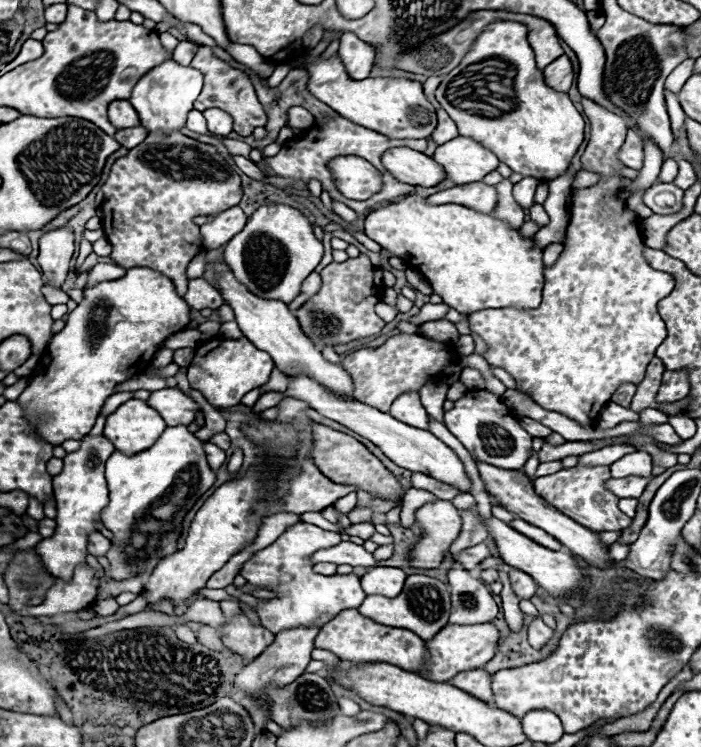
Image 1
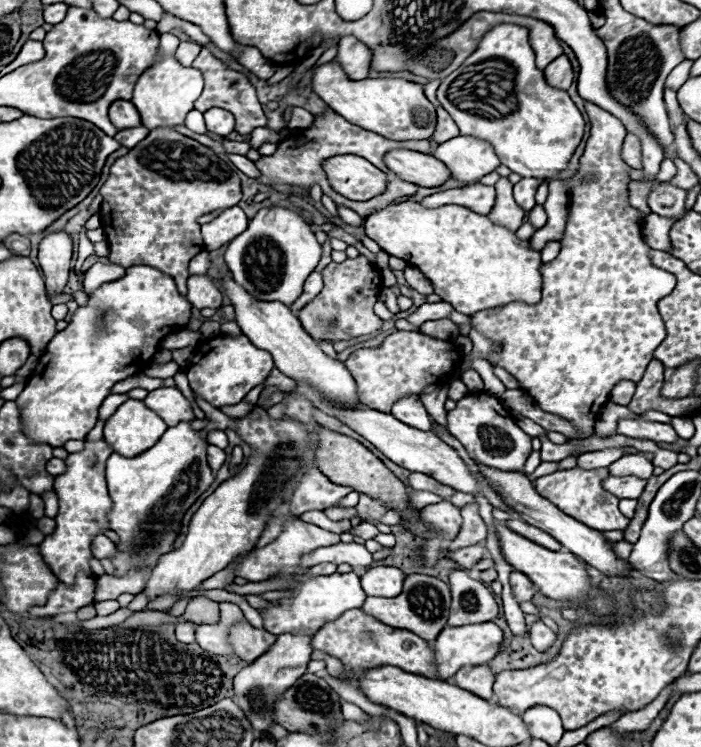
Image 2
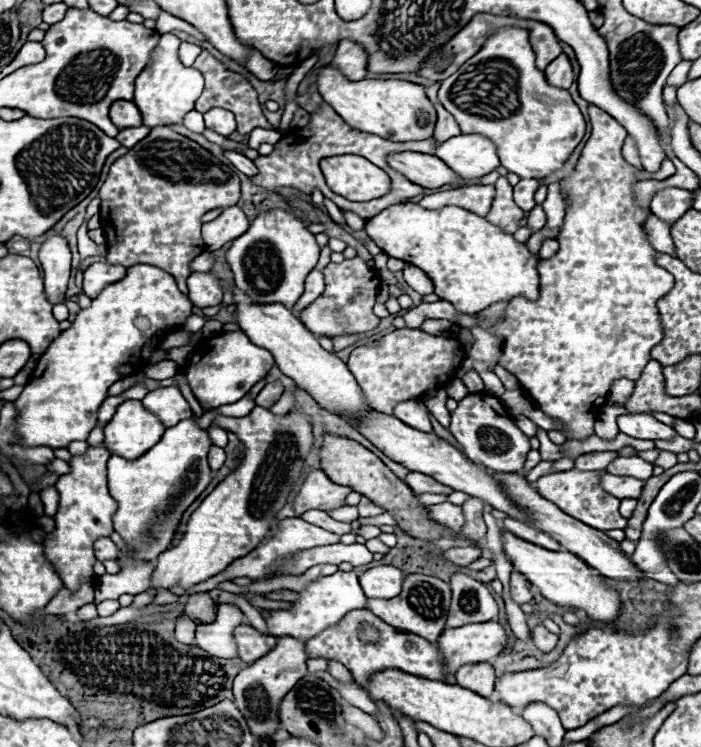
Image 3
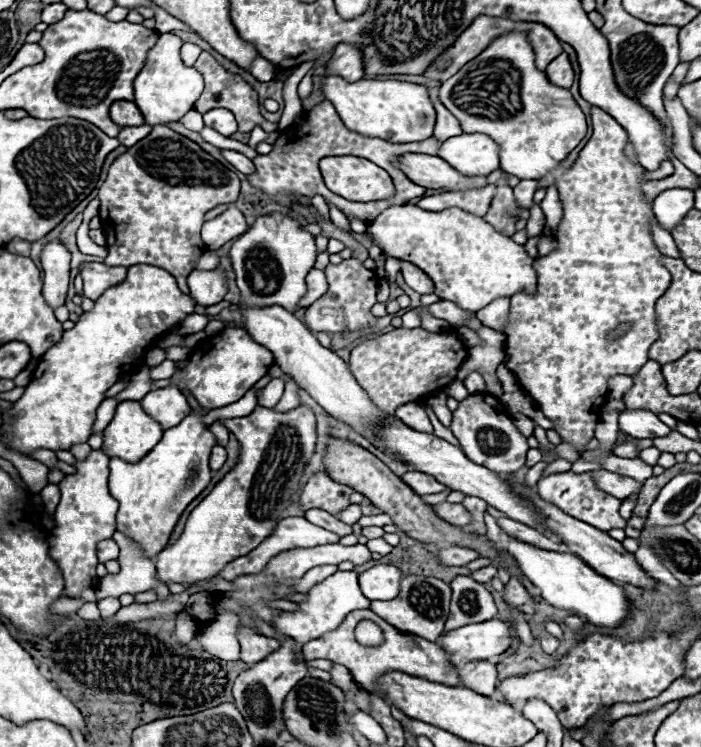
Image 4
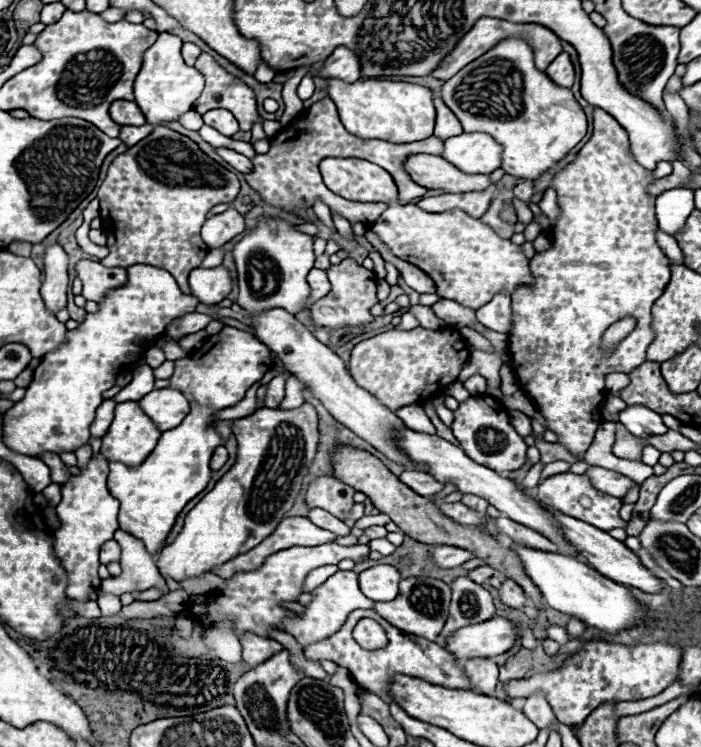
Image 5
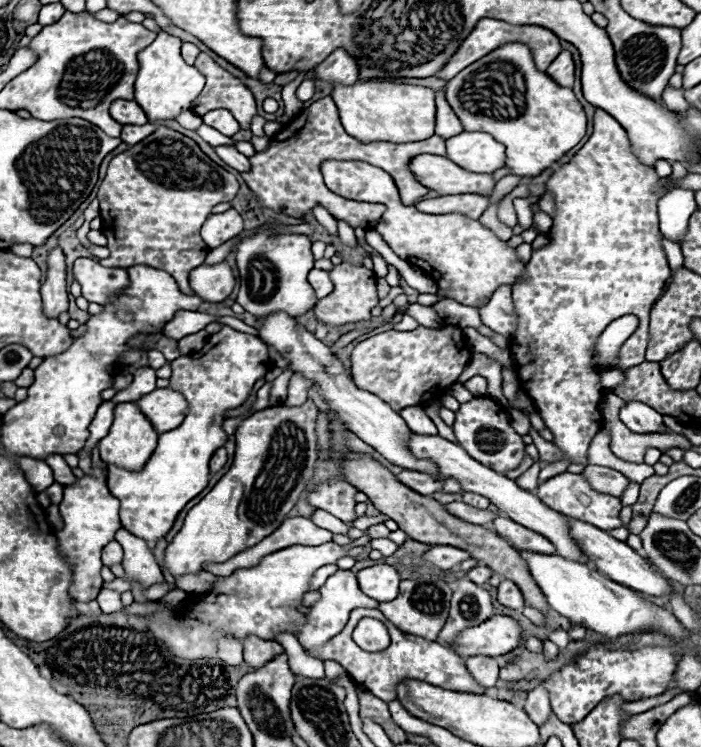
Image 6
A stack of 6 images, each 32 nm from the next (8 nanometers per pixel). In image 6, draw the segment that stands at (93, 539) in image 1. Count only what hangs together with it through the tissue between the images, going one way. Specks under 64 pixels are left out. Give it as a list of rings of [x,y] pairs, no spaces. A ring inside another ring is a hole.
[[[112,540],[108,546],[104,546],[104,550],[102,550],[102,562],[108,568],[114,566],[114,564],[122,564],[122,546],[116,540]]]

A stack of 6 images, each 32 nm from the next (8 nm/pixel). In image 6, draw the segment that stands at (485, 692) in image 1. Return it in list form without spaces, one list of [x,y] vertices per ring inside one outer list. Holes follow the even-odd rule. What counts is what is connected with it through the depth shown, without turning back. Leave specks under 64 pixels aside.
[[[470,656],[466,658],[466,666],[474,680],[486,688],[492,688],[498,680],[498,662],[492,656]]]

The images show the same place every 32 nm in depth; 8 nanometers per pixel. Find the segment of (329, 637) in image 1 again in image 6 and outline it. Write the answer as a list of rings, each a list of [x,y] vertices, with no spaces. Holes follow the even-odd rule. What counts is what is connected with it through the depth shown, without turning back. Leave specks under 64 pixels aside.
[[[368,608],[352,610],[346,628],[336,638],[326,642],[322,648],[308,650],[308,652],[314,658],[334,660],[334,662],[342,664],[346,668],[346,672],[352,676],[354,682],[358,682],[360,686],[364,686],[366,690],[370,690],[372,694],[376,694],[384,702],[392,702],[392,700],[398,698],[396,686],[400,684],[400,680],[406,680],[406,678],[424,680],[428,684],[434,684],[434,686],[440,686],[440,688],[448,688],[448,690],[456,690],[456,692],[468,692],[468,694],[486,694],[488,692],[484,686],[474,682],[474,678],[468,674],[468,670],[464,666],[464,660],[452,648],[446,648],[446,646],[442,646],[438,642],[430,642],[430,640],[424,640],[420,636],[412,636],[412,634],[406,634],[406,632],[398,630],[392,622],[384,620],[384,614],[380,614],[380,610],[376,610],[376,608],[372,608],[372,610],[368,610]],[[364,616],[374,616],[374,618],[382,620],[388,626],[392,642],[390,642],[390,646],[386,650],[364,652],[364,650],[360,650],[354,644],[352,630],[354,630],[356,622],[360,618],[364,618]]]

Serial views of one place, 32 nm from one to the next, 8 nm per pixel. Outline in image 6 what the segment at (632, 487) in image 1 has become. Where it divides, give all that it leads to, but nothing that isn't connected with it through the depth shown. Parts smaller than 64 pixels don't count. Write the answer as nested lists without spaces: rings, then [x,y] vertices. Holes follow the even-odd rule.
[[[588,464],[580,474],[586,478],[586,482],[592,486],[592,490],[602,492],[602,494],[622,496],[622,492],[630,484],[630,480],[624,474],[620,474],[612,468],[606,468],[606,466]]]

